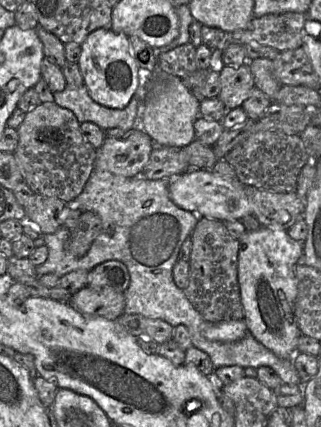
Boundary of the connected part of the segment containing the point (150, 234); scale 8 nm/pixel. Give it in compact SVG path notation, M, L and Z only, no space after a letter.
M95 168L83 191L75 199L67 202L66 206L81 212L96 213L102 222L101 232L82 257L75 257L65 250L65 244L70 237L68 228L61 226L55 233L41 235L48 248L48 257L43 264L36 267L37 277L50 273L62 277L75 270L90 271L105 261L120 261L127 267L130 276L129 286L124 292L123 313L159 318L173 327L185 325L192 345L210 357L215 369L225 366L257 369L266 366L272 368L284 384L301 384L293 361L277 357L250 332L235 342L210 341L202 335L202 325L206 321L188 301L184 291L176 286L172 275L180 248L194 230L199 216L178 207L171 200L169 180L151 180L142 176L124 177Z

